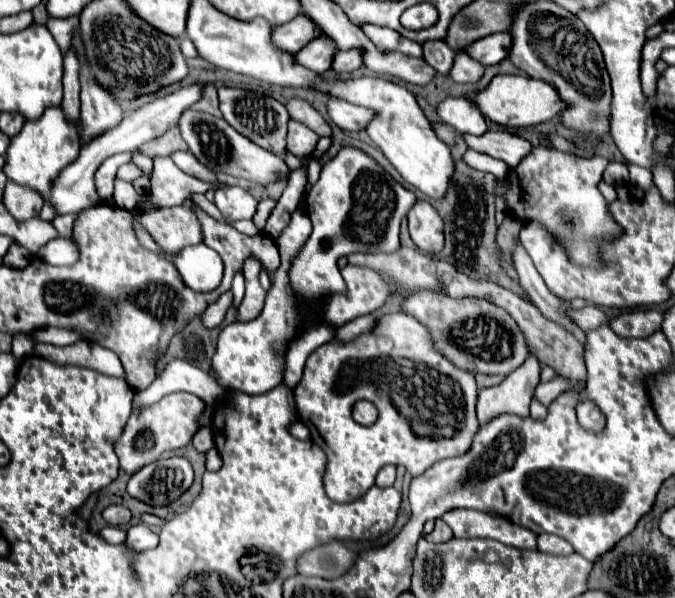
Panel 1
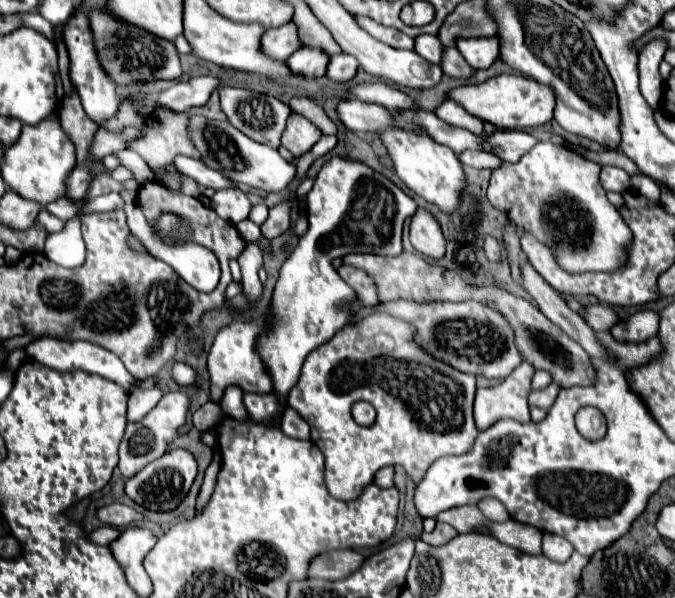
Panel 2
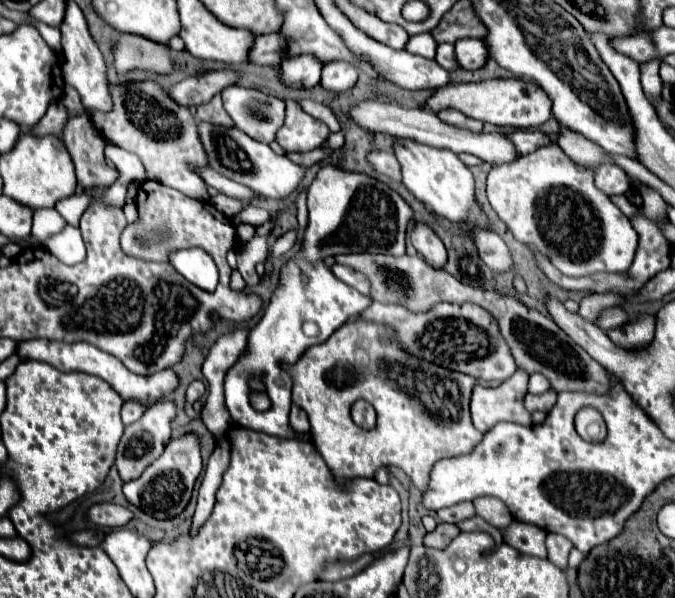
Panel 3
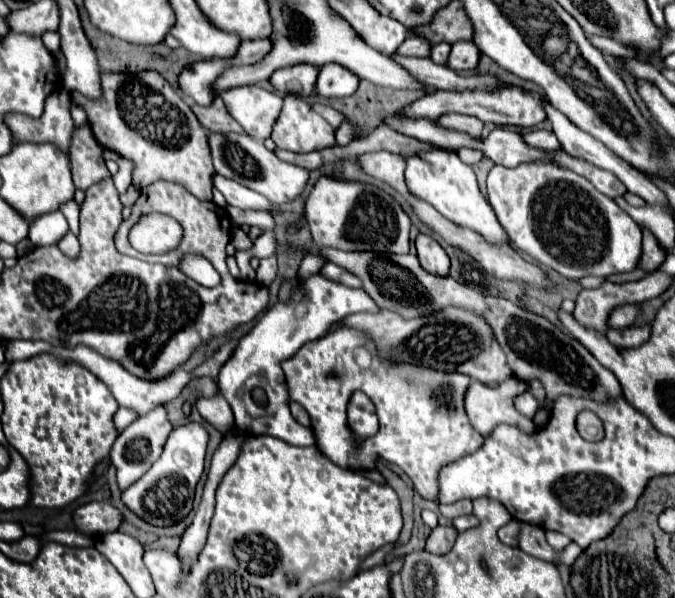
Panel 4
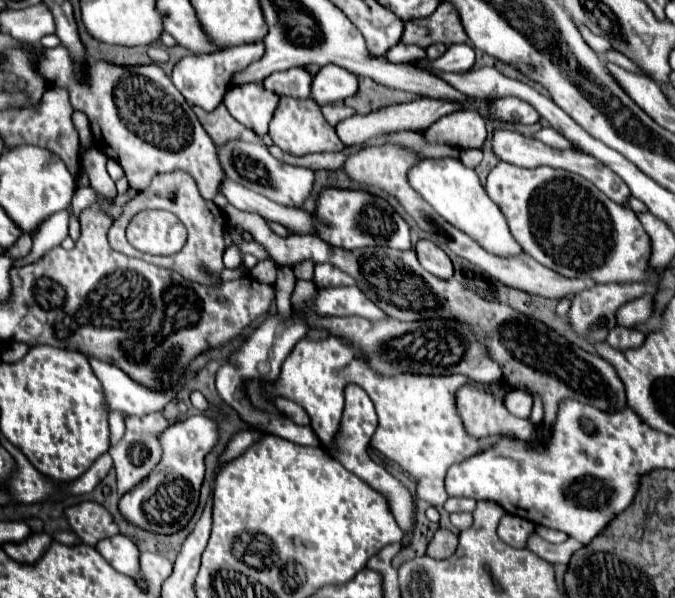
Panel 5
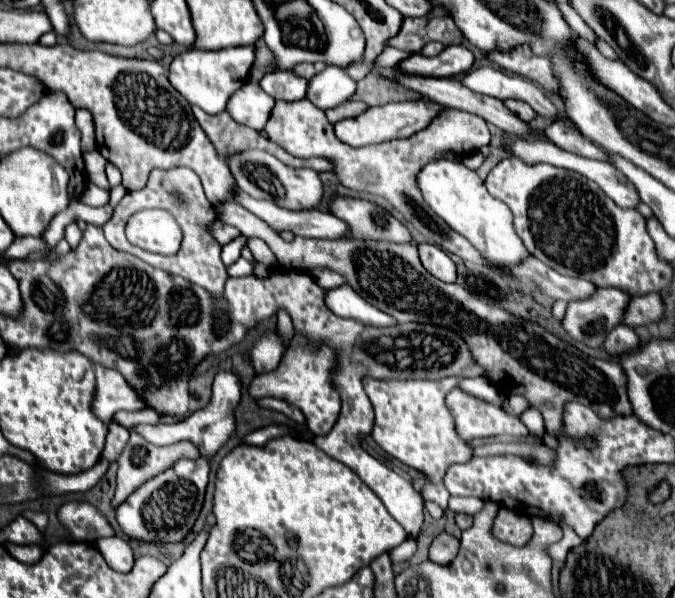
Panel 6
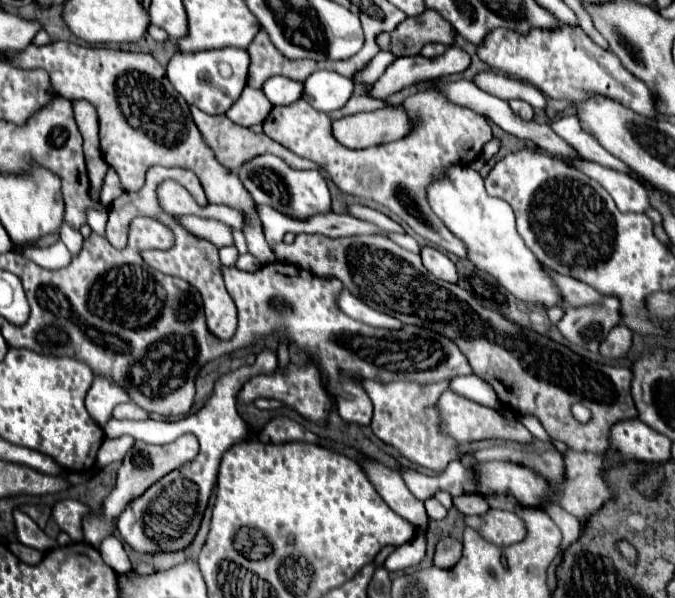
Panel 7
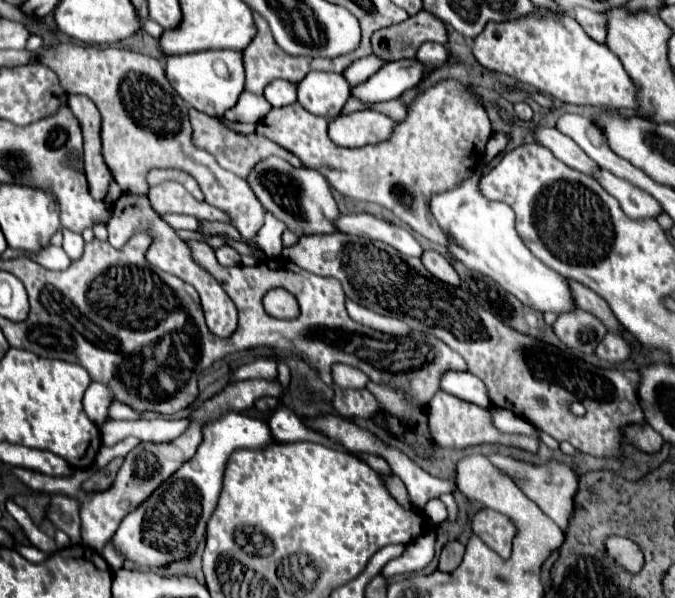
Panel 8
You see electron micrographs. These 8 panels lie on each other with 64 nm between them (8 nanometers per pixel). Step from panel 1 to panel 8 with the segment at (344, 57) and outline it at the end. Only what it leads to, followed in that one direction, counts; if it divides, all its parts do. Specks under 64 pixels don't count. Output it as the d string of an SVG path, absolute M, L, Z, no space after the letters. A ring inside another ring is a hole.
M310 72L298 84L298 102L316 116L334 118L350 96L352 86L342 74Z

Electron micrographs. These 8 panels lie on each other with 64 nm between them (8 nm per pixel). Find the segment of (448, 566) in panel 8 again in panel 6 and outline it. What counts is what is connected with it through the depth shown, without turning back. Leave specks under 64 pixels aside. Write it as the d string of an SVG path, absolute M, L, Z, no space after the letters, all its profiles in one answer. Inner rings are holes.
M442 532L430 544L430 560L438 564L450 564L458 554L458 546L460 542L452 534Z

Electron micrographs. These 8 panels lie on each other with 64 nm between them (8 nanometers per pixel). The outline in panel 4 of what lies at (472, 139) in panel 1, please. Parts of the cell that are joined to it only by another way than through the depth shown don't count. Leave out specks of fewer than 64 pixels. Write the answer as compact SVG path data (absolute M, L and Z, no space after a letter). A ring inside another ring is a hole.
M532 130L532 132L524 132L522 140L530 146L530 148L544 148L544 150L558 150L560 144L554 136L554 132L548 130Z

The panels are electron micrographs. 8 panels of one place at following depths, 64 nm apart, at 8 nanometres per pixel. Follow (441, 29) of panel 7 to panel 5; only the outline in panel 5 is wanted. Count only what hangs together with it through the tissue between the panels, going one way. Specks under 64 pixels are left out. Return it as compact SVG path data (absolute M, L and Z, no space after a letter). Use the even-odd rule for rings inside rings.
M442 2L436 12L424 20L412 20L404 28L402 36L404 44L418 44L422 48L430 44L458 44L458 42L468 42L466 30L460 22L458 10L450 2Z

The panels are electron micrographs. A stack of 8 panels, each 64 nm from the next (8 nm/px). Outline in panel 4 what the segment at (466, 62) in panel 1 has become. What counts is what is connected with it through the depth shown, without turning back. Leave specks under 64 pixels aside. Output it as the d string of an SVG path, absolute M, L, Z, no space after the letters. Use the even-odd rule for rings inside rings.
M442 42L442 44L434 44L434 46L432 46L432 56L430 56L430 58L432 58L436 64L446 66L448 54L450 54L450 46L448 46L446 42Z

